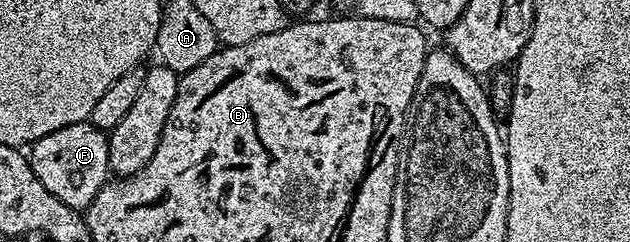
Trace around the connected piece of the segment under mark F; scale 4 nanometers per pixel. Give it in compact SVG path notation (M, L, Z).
M89 121L71 123L71 127L59 127L59 131L43 135L43 139L33 142L27 156L35 179L39 179L55 199L63 199L63 203L72 209L88 210L97 192L111 177L109 133L96 129Z

